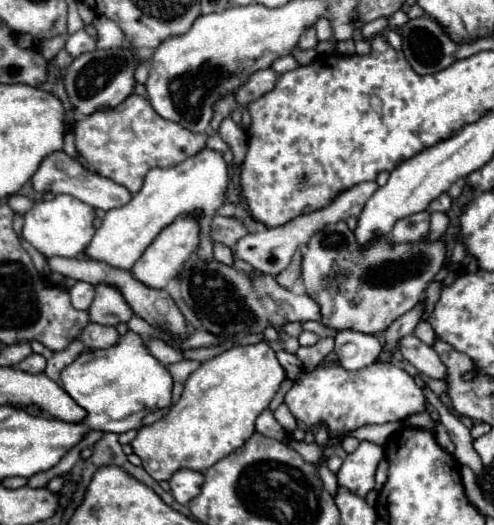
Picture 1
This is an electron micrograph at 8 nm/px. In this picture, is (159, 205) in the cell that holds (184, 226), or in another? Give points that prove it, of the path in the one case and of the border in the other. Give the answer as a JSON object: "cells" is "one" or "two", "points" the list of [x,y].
{"cells":"two","points":[[130,270],[141,258],[144,250],[155,240],[155,237],[179,217],[196,216],[200,235],[198,252]]}

